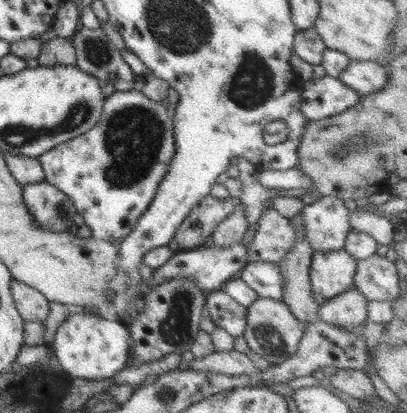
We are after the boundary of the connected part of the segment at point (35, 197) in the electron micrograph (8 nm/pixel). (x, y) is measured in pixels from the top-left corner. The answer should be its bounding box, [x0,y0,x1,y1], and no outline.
[23,182,77,232]

